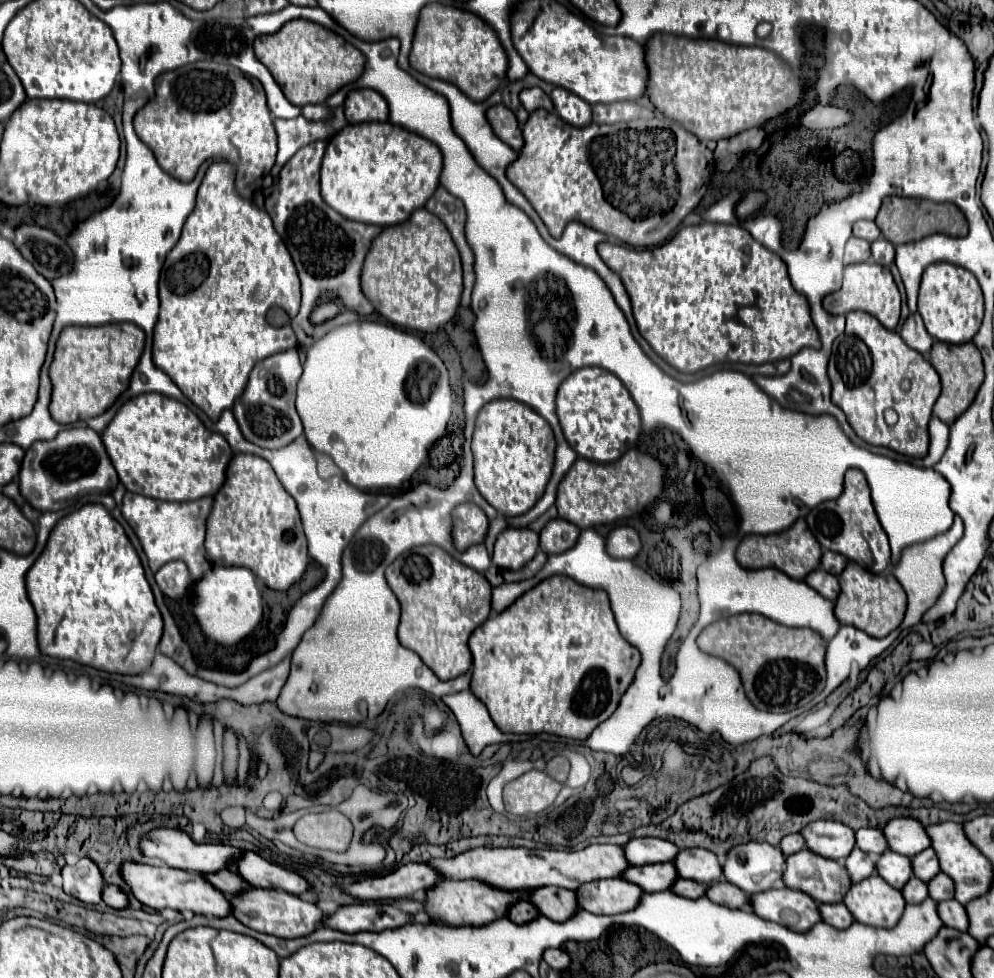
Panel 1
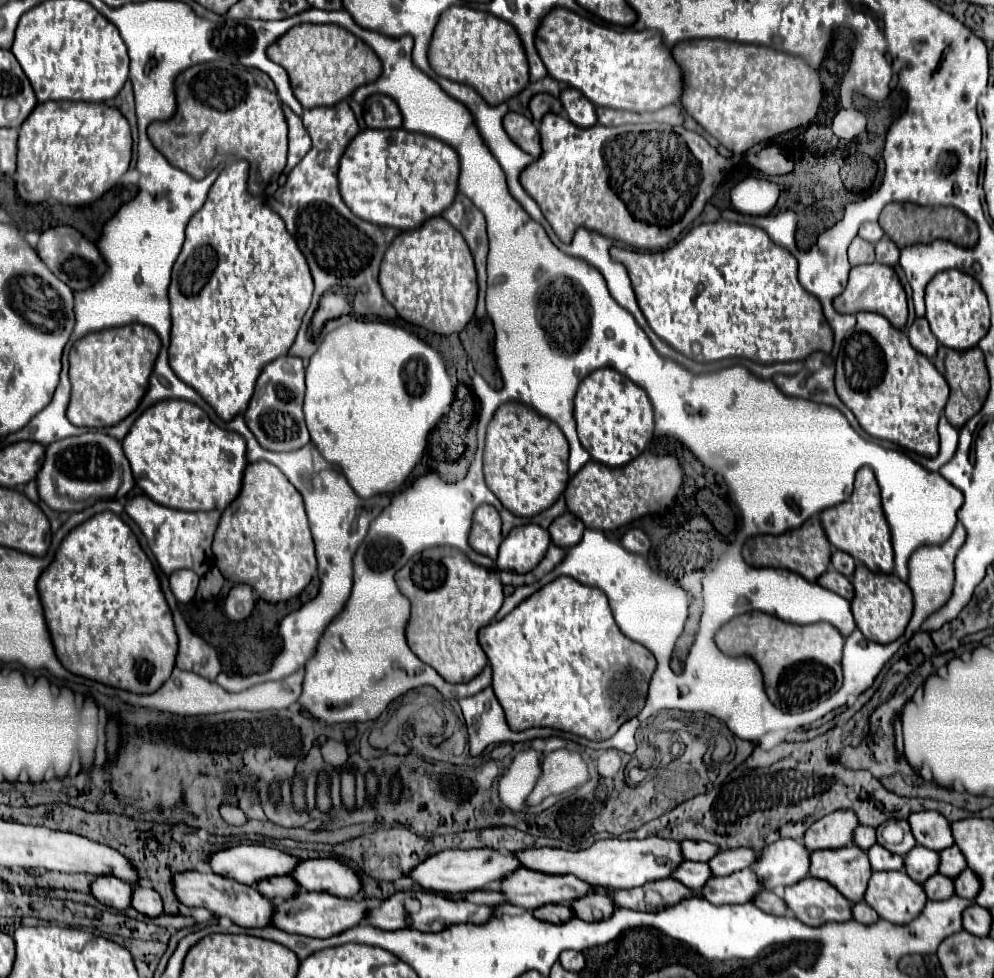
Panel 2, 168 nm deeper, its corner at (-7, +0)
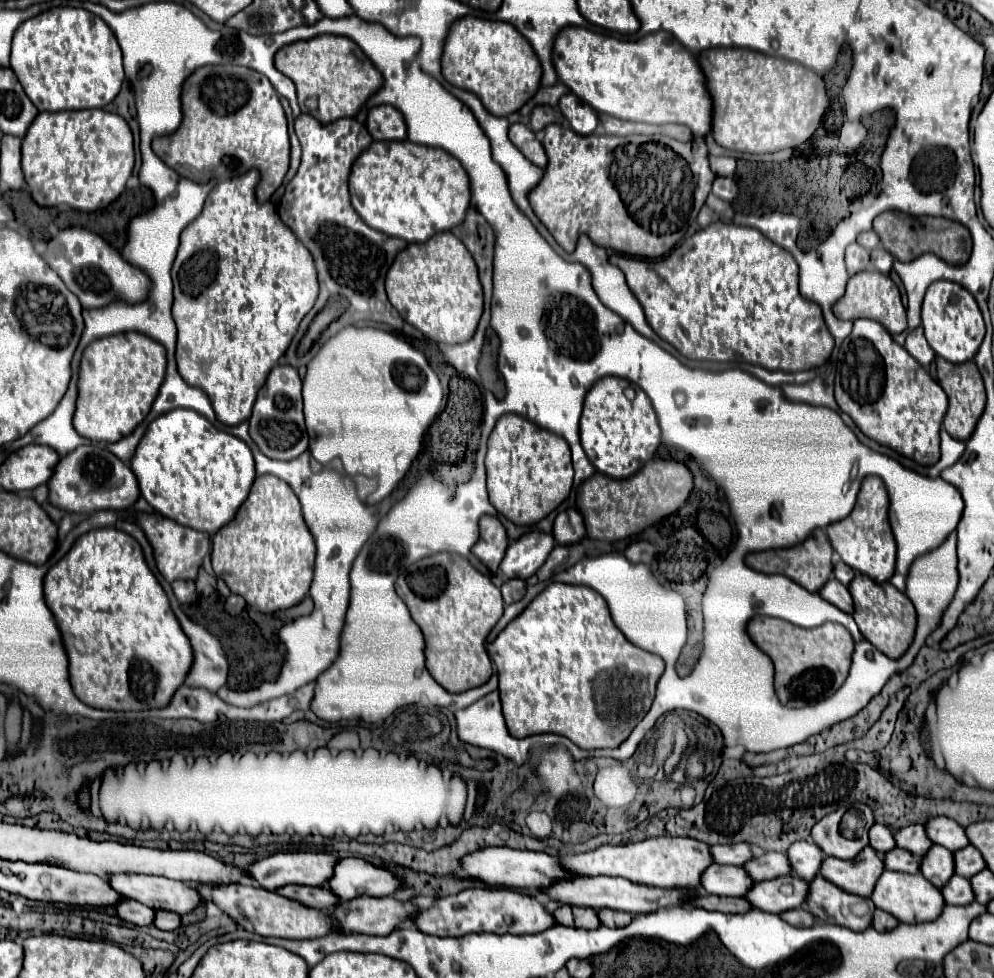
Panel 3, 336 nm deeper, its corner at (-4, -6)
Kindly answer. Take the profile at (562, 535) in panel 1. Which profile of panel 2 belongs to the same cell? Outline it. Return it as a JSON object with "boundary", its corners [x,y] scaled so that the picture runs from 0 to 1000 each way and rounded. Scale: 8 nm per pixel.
{"boundary":[[[567,525],[561,531],[557,531],[557,535],[553,537],[551,543],[553,543],[553,549],[555,549],[557,557],[561,557],[565,561],[573,561],[586,551],[588,541],[590,541],[588,535],[579,527]]]}

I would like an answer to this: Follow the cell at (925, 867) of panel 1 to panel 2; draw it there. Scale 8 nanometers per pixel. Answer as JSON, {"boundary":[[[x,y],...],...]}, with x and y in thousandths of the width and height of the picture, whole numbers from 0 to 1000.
{"boundary":[[[962,864],[946,870],[946,889],[944,893],[952,895],[952,897],[962,897],[966,891],[972,889],[972,878],[966,872],[966,868]]]}

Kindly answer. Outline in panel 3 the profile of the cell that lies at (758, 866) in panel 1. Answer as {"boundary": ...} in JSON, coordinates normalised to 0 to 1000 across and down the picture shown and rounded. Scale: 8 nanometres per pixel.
{"boundary":[[[802,860],[794,866],[792,876],[798,887],[798,895],[816,901],[828,882],[828,870],[818,860]]]}

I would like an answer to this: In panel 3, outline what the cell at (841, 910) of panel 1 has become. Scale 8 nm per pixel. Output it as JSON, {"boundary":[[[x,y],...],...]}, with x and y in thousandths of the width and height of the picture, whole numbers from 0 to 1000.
{"boundary":[[[882,929],[882,931],[880,931],[880,938],[878,938],[878,948],[880,948],[882,952],[896,952],[896,950],[900,950],[902,946],[904,946],[904,942],[902,942],[896,934],[886,931],[886,929]]]}

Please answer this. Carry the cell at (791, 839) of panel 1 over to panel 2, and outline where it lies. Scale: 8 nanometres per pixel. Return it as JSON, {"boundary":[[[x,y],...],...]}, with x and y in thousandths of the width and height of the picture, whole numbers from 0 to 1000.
{"boundary":[[[839,829],[833,835],[821,839],[809,854],[809,864],[815,870],[821,868],[843,868],[857,862],[857,850],[861,848],[863,837],[857,829]]]}

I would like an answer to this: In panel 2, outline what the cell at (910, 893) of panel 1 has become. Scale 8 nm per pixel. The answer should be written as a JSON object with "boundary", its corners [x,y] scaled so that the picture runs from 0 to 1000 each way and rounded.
{"boundary":[[[942,893],[940,897],[934,897],[928,905],[932,909],[932,917],[934,919],[954,919],[960,915],[960,905],[956,897],[950,897],[946,893]]]}

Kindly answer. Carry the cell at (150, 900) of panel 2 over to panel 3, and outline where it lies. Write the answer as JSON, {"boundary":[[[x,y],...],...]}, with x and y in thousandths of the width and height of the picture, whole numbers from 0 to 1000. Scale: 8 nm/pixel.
{"boundary":[[[158,931],[156,936],[156,948],[166,950],[166,952],[174,952],[182,946],[182,938],[172,934],[172,931]]]}

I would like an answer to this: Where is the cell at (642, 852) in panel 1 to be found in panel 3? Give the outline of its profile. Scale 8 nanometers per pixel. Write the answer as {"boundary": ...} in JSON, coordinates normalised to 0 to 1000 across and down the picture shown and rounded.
{"boundary":[[[754,862],[719,864],[719,866],[715,866],[715,874],[717,874],[719,882],[725,882],[725,884],[747,884],[760,876],[758,864],[754,864]]]}

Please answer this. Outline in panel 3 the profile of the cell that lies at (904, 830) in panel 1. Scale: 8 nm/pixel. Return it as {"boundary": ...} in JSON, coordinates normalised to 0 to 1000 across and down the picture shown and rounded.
{"boundary":[[[941,835],[933,844],[933,854],[941,864],[949,864],[957,870],[965,870],[975,864],[975,858],[971,854],[971,846],[967,846],[963,839],[955,835]]]}

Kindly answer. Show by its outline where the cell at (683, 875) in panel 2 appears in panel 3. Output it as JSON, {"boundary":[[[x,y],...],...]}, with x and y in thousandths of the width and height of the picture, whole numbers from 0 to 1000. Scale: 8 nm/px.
{"boundary":[[[717,882],[705,897],[705,907],[723,917],[749,917],[760,901],[752,897],[749,887],[737,884],[721,884]]]}

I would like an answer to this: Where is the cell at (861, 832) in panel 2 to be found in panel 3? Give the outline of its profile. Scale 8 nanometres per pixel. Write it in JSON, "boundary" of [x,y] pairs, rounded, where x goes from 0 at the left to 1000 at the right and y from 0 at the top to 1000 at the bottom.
{"boundary":[[[884,842],[876,846],[874,858],[876,858],[874,864],[876,864],[878,868],[886,870],[886,874],[892,872],[892,870],[896,870],[896,868],[900,866],[900,850],[898,850],[896,846],[888,846],[888,844],[884,844]]]}

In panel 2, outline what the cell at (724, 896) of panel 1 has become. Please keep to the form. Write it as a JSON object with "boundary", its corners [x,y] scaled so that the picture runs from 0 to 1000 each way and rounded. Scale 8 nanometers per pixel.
{"boundary":[[[765,909],[759,915],[757,923],[763,925],[763,929],[767,929],[769,934],[777,934],[777,936],[791,936],[793,934],[789,921],[785,917],[781,917],[777,911],[771,911],[771,909]]]}

